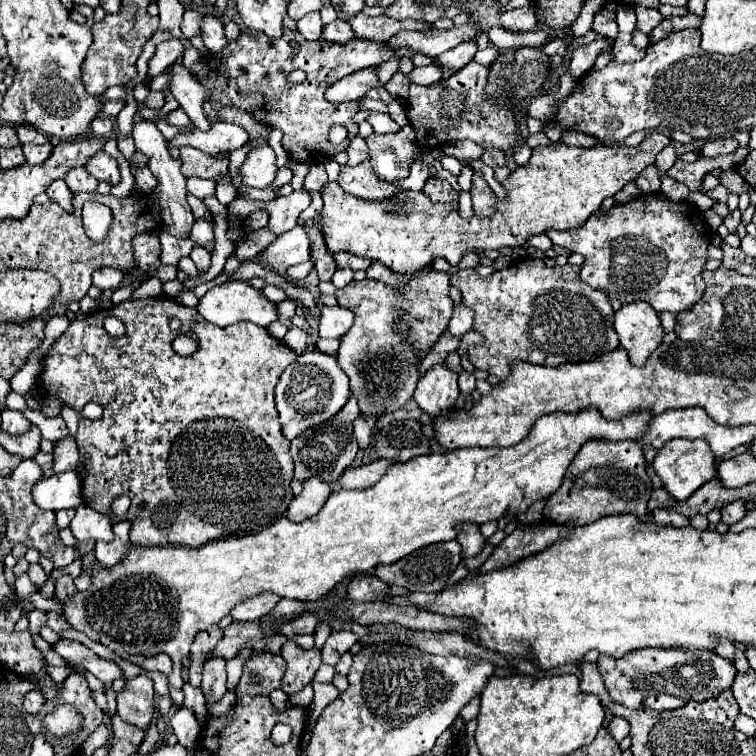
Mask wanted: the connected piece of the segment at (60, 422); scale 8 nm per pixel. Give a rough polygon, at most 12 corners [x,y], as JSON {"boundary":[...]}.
{"boundary":[[22,410],[44,438],[56,442],[68,436],[60,414],[46,418],[40,410]]}

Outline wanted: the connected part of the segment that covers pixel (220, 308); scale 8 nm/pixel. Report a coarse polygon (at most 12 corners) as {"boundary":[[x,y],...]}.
{"boundary":[[248,282],[210,288],[198,314],[220,328],[268,326],[276,304]]}

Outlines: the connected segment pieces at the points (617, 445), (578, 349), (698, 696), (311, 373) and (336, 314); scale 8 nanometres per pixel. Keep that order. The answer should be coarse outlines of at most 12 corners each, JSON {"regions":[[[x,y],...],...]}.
{"regions":[[[586,440],[550,498],[566,526],[632,512],[652,480],[636,440]],[[532,256],[450,282],[484,344],[474,368],[556,368],[616,350],[614,310]],[[706,650],[600,654],[614,702],[676,710],[734,682],[730,660]],[[300,354],[280,376],[282,434],[328,422],[348,402],[334,356]],[[322,306],[322,338],[342,338],[354,322],[344,306]]]}

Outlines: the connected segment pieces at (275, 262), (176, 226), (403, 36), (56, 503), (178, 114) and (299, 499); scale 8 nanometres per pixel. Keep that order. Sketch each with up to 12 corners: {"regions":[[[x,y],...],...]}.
{"regions":[[[306,224],[280,234],[262,260],[278,274],[310,260]],[[154,120],[134,124],[136,150],[158,184],[164,230],[188,238],[194,224],[180,158]],[[466,22],[450,30],[402,30],[392,50],[408,48],[436,58],[476,36]],[[74,470],[42,478],[32,498],[42,510],[78,508]],[[182,108],[166,116],[174,126],[190,126],[192,120]],[[308,478],[288,506],[288,518],[302,522],[318,514],[332,494],[320,478]]]}

